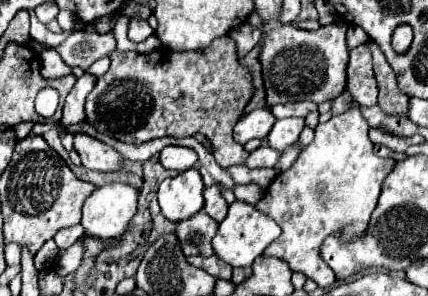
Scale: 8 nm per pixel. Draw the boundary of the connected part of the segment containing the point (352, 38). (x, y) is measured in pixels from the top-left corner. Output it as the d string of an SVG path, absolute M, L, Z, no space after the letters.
M351 26L351 28L347 30L347 46L349 46L349 48L355 48L355 46L359 46L359 44L365 44L367 40L369 40L369 36L367 36L361 28Z

